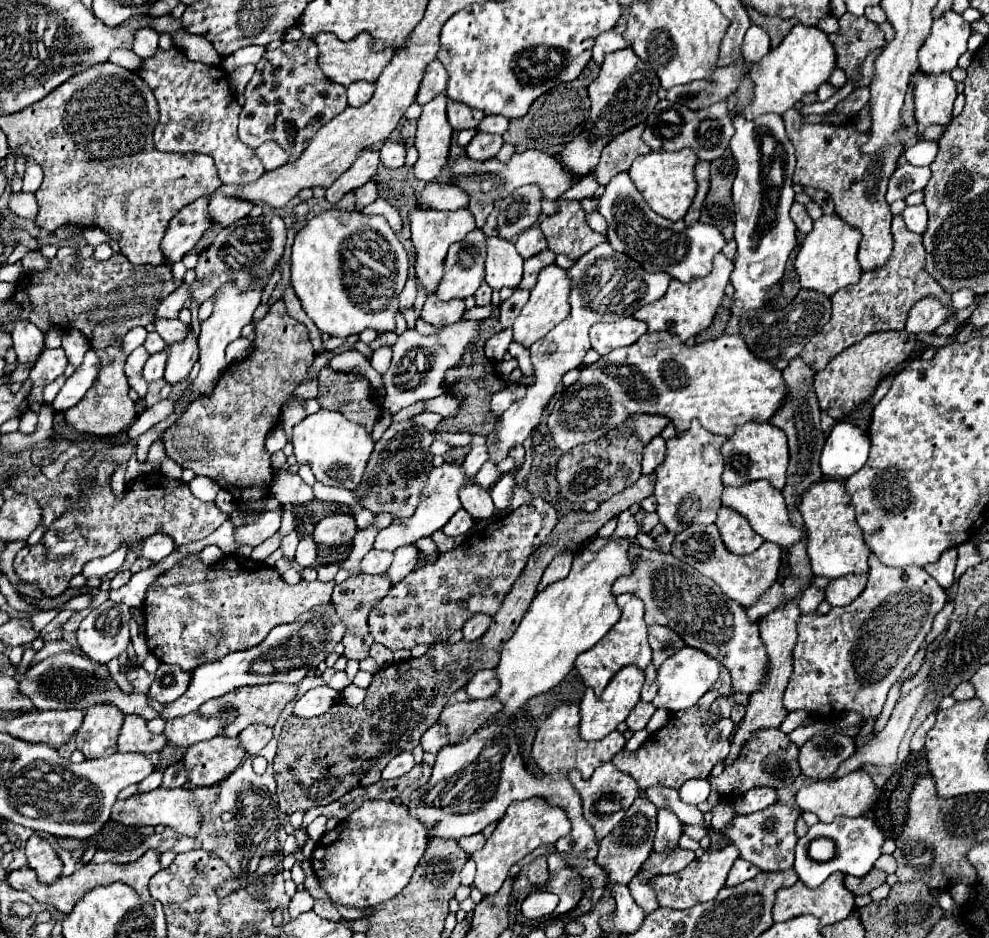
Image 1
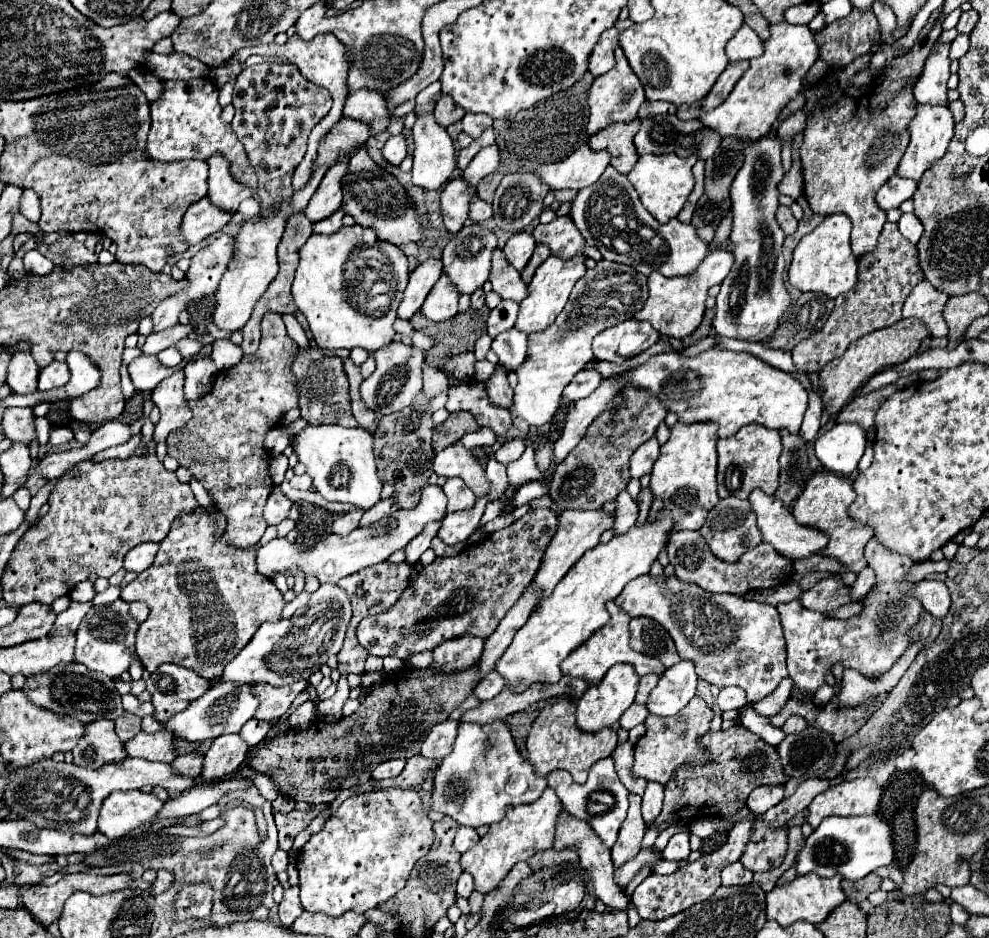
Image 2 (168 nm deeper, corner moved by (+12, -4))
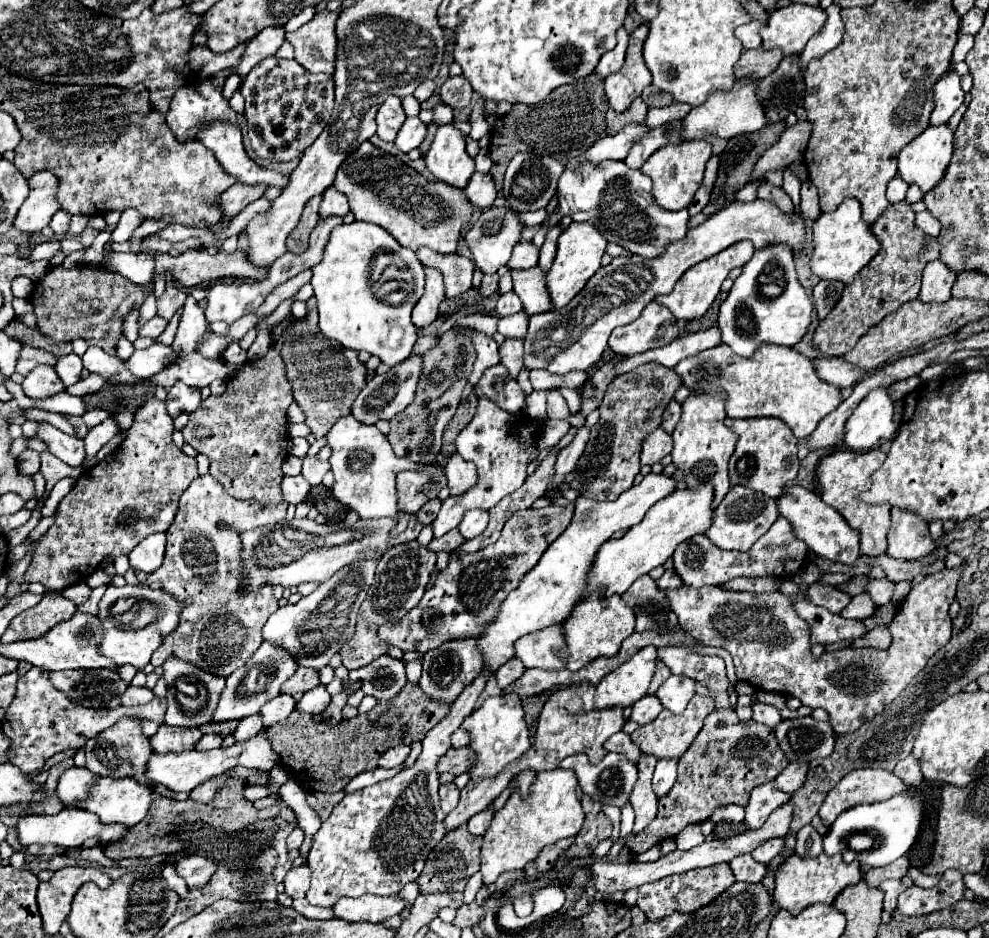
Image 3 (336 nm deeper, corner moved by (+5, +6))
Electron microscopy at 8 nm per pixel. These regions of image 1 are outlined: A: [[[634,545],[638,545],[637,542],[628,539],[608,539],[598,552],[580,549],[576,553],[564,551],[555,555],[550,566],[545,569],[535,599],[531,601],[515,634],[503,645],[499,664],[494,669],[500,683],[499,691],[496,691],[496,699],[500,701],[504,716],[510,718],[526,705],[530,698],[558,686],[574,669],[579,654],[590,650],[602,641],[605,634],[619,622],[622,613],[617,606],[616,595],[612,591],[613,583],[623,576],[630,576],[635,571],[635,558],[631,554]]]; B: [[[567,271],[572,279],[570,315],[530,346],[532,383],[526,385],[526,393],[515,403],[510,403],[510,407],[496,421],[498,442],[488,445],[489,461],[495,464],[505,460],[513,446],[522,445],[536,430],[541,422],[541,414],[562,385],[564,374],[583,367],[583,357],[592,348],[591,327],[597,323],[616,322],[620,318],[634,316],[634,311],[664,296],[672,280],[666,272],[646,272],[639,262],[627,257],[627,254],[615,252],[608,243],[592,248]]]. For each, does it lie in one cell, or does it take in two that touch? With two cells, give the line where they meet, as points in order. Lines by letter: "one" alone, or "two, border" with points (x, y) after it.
A: two, border (574, 553), (567, 575), (550, 583), (542, 591), (536, 593)
B: one

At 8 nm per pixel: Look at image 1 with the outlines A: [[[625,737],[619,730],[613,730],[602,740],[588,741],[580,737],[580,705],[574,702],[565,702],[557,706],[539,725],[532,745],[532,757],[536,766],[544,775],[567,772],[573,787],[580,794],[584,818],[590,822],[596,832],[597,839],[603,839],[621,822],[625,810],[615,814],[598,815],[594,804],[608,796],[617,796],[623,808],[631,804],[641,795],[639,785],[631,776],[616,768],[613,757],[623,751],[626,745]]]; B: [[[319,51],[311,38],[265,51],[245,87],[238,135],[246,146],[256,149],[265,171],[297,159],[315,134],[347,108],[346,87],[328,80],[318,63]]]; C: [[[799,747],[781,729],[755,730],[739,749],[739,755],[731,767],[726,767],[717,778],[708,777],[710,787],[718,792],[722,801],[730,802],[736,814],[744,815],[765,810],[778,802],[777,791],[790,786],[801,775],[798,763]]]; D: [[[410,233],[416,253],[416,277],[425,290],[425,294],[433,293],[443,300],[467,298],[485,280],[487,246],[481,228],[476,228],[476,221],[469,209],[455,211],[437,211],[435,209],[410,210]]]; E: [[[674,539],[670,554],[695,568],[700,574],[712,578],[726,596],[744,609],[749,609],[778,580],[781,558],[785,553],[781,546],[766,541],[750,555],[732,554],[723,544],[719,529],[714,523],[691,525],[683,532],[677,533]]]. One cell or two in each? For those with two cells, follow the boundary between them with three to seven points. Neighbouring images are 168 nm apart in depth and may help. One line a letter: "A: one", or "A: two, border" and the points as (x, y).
A: two, border (611, 760), (609, 759), (603, 763), (587, 779), (576, 769), (572, 769), (568, 773)
B: two, border (255, 148), (264, 142), (275, 142), (289, 154), (291, 159)
C: two, border (777, 790), (774, 787), (768, 786), (752, 787), (730, 802)
D: two, border (475, 228), (456, 241), (447, 250), (443, 263), (444, 274), (434, 289), (434, 293)
E: one

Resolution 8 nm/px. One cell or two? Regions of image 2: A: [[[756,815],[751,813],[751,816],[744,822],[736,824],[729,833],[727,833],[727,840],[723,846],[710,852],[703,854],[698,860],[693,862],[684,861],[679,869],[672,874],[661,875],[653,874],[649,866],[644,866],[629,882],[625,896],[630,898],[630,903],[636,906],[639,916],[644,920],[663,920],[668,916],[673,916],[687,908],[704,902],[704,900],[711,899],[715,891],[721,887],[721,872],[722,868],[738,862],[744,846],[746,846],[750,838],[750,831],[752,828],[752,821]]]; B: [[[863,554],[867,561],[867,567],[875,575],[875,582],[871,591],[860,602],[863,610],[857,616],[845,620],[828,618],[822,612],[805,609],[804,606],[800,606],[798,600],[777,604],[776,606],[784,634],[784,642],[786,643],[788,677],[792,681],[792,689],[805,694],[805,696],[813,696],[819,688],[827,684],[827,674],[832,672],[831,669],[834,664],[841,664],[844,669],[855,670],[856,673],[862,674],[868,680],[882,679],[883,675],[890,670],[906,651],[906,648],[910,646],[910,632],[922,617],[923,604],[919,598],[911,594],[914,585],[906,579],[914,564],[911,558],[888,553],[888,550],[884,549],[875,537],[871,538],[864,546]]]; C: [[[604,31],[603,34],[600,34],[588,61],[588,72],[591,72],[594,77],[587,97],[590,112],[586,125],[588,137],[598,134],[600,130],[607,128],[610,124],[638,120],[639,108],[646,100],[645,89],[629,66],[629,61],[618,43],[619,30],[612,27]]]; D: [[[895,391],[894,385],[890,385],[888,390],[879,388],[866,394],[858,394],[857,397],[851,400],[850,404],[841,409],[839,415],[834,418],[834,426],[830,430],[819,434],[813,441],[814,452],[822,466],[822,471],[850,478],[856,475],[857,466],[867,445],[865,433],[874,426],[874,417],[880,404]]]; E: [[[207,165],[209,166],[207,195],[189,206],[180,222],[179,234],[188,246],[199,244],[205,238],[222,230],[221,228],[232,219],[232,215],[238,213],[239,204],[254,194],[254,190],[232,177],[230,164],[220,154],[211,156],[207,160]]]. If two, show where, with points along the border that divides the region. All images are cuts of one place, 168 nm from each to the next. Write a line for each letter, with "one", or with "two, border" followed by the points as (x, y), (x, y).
A: two, border (652, 873), (634, 889), (630, 897)
B: one
C: two, border (619, 47), (613, 51), (612, 66), (604, 73), (594, 77)
D: two, border (835, 423), (857, 423), (865, 431)
E: two, border (205, 197), (218, 207), (231, 215)

